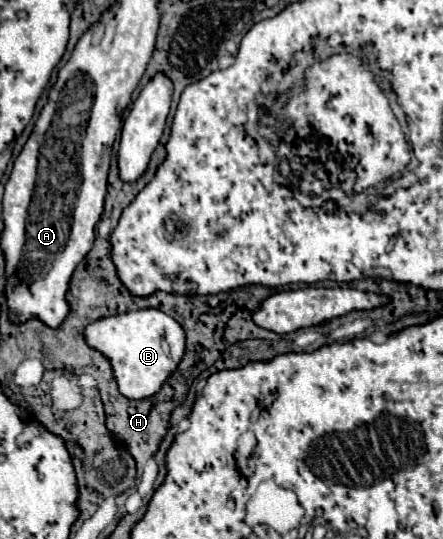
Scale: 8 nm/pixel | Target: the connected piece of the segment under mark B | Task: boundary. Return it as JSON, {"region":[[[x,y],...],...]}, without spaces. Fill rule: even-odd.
{"region":[[[137,309],[97,319],[85,327],[83,335],[89,347],[101,351],[111,361],[119,391],[127,399],[155,395],[175,371],[185,351],[185,333],[181,325],[159,309]]]}

